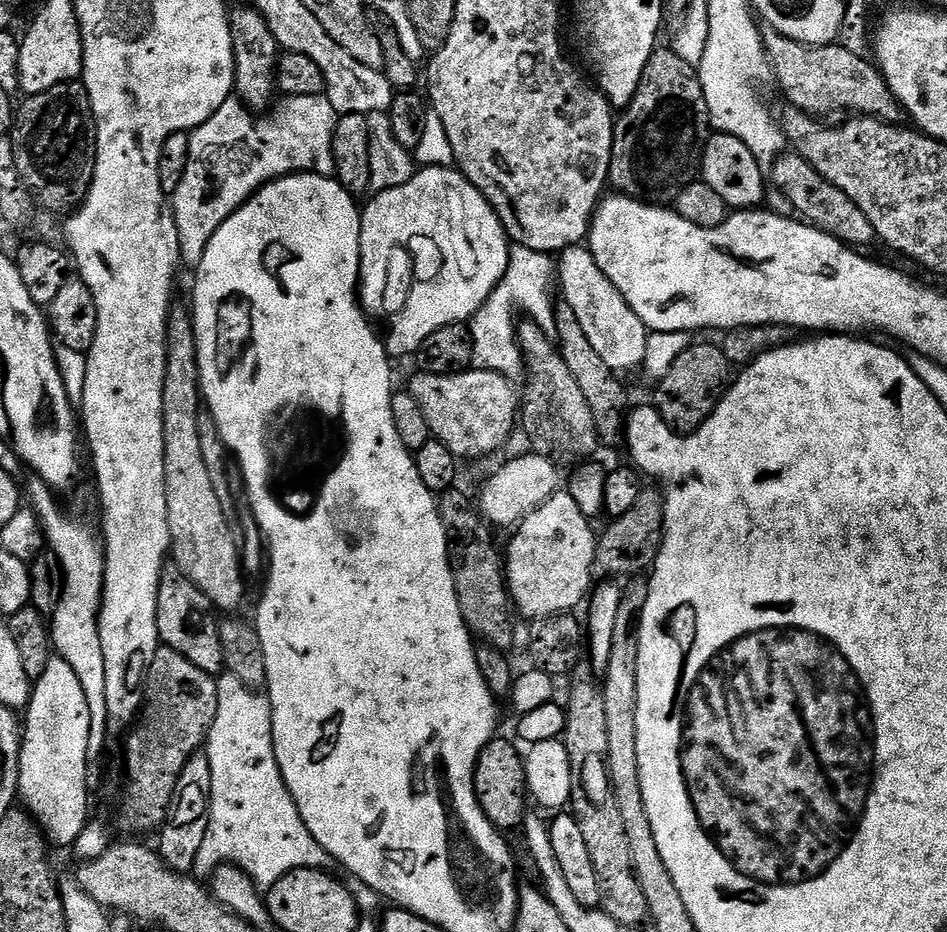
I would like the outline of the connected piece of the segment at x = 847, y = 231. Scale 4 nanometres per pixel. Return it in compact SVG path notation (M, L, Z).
M785 151L783 156L773 162L770 184L788 199L790 206L794 206L797 217L803 218L813 228L820 228L826 234L838 238L844 244L864 246L860 244L868 244L877 239L874 226L870 226L870 218L866 218L866 214L862 214L862 210L858 210L858 206L854 206L854 202L850 202L850 198L846 198L846 194L842 194L838 186L826 182L826 178L822 178L822 174L818 174L814 166L810 166L810 162L806 162L795 152Z

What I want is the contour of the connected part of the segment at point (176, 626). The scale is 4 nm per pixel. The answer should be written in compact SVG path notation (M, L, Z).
M175 562L165 563L158 582L158 634L161 645L170 650L178 650L182 658L190 658L194 666L206 670L212 676L219 677L225 671L222 642L220 641L220 624L216 620L217 613L212 604L182 574Z

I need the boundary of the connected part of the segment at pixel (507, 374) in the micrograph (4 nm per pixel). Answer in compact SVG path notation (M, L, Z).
M513 247L508 273L500 285L486 298L470 321L472 330L472 363L487 372L497 372L510 381L524 375L524 357L516 340L518 315L516 308L524 308L532 300L532 280L536 280L536 313L534 319L541 330L552 334L556 330L556 309L552 300L554 292L554 260L549 253L535 252L529 248Z

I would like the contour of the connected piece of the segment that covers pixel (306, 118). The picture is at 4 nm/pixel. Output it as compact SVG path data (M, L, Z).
M327 95L284 96L281 101L267 114L253 114L243 100L230 98L205 124L192 129L186 174L170 196L178 226L180 262L185 269L198 267L214 230L271 180L297 172L317 172L320 176L335 173L332 143L338 113Z

